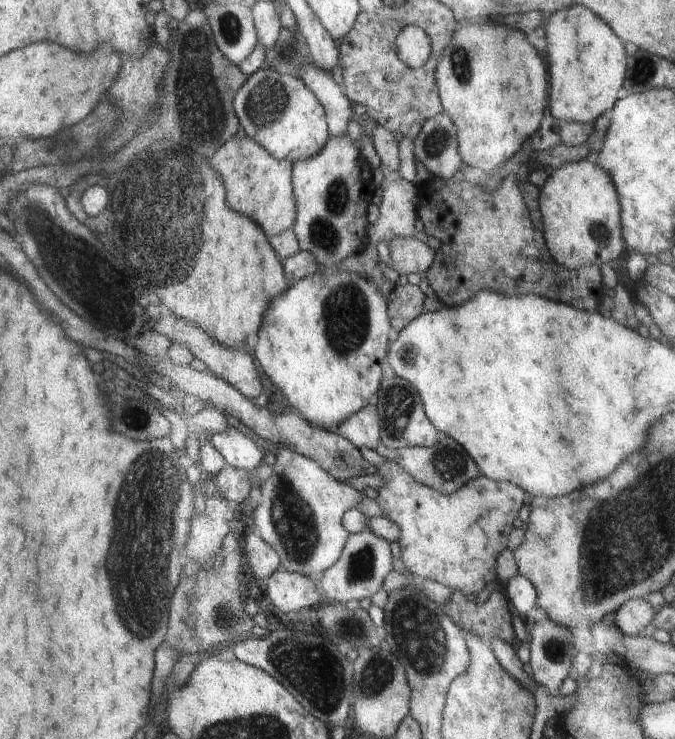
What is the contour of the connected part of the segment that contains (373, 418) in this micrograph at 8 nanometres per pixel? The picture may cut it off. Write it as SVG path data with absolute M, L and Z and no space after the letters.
M372 404L365 406L338 426L337 432L343 434L350 444L356 445L358 450L364 446L376 450L378 440L382 438L382 414L378 414Z

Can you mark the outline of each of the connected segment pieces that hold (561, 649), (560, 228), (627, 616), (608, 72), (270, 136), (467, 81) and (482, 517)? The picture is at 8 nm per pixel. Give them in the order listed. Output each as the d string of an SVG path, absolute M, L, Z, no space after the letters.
M544 618L542 622L536 622L532 631L528 632L529 663L533 670L533 679L556 700L560 697L560 686L566 677L573 673L573 658L576 651L572 645L572 631L564 625L555 623L552 619Z
M574 161L548 171L548 178L540 192L539 209L544 218L546 242L550 242L550 254L562 262L562 266L578 269L585 266L602 266L616 260L624 252L620 234L620 204L610 176L590 164Z
M630 599L613 614L613 626L622 634L636 636L652 622L655 610L646 599Z
M570 6L552 14L546 28L546 42L550 42L550 50L546 50L546 58L550 58L550 110L560 120L572 122L594 122L600 114L610 110L618 98L618 90L622 88L622 78L626 74L626 54L620 38L608 28L608 24L590 12L584 6Z
M262 66L238 90L234 106L243 132L250 138L258 138L274 158L305 161L320 153L329 141L325 107L300 77L283 75Z
M484 24L484 26L462 26L458 30L458 34L454 34L454 42L450 42L450 46L446 46L446 54L442 54L442 58L438 62L437 76L438 90L442 90L442 106L446 106L448 116L452 118L454 126L458 128L458 148L460 148L460 156L466 164L470 164L474 168L480 168L480 170L492 175L494 168L498 168L500 164L510 160L522 148L522 144L540 128L542 112L544 112L544 106L546 106L546 68L544 68L542 58L536 52L536 48L526 40L526 36L520 30L512 30L512 28L506 28L506 26L488 26L488 24Z
M384 461L376 466L377 474L382 478L382 486L377 489L375 501L380 505L383 516L397 523L401 528L398 544L401 548L401 560L410 574L416 578L432 579L460 591L464 596L475 596L486 588L486 584L496 580L496 558L498 552L506 548L508 534L512 530L514 518L519 516L518 508L524 504L524 492L510 482L494 482L484 476L478 476L474 482L453 493L442 493L430 490L425 483L418 482L409 471L399 464Z

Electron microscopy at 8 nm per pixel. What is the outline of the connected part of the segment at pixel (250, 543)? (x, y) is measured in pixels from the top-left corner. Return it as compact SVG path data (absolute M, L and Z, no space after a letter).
M255 529L248 530L244 553L258 581L267 580L281 569L281 557Z

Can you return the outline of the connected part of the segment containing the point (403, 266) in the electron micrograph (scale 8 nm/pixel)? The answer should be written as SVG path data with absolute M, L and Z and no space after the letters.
M398 237L388 244L392 268L399 274L420 274L430 268L435 259L435 250L420 237Z

